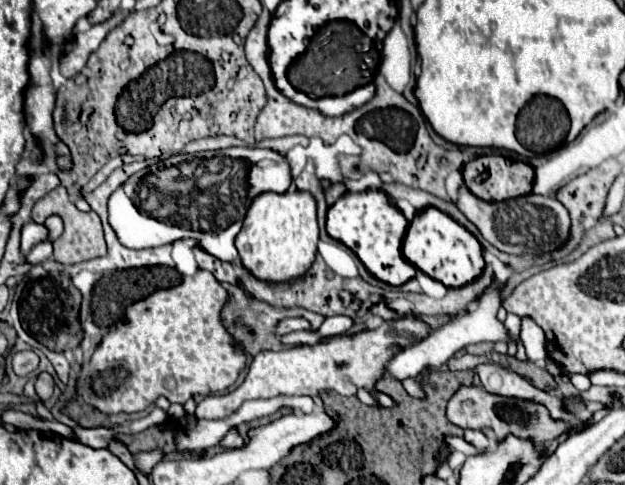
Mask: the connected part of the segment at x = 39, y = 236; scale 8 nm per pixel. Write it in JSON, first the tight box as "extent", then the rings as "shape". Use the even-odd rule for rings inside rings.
{"extent":[21,221,49,253],"shape":[[[29,221],[21,233],[21,251],[29,253],[37,243],[49,239],[49,229],[45,225],[39,225],[35,221]]]}

